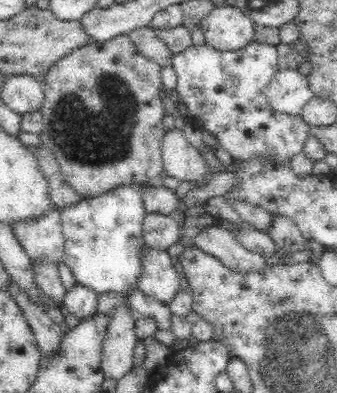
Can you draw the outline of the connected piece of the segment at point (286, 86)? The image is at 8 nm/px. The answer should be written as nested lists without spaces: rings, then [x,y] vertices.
[[[279,69],[264,94],[273,111],[292,117],[301,116],[304,105],[314,96],[306,76],[296,69]]]

